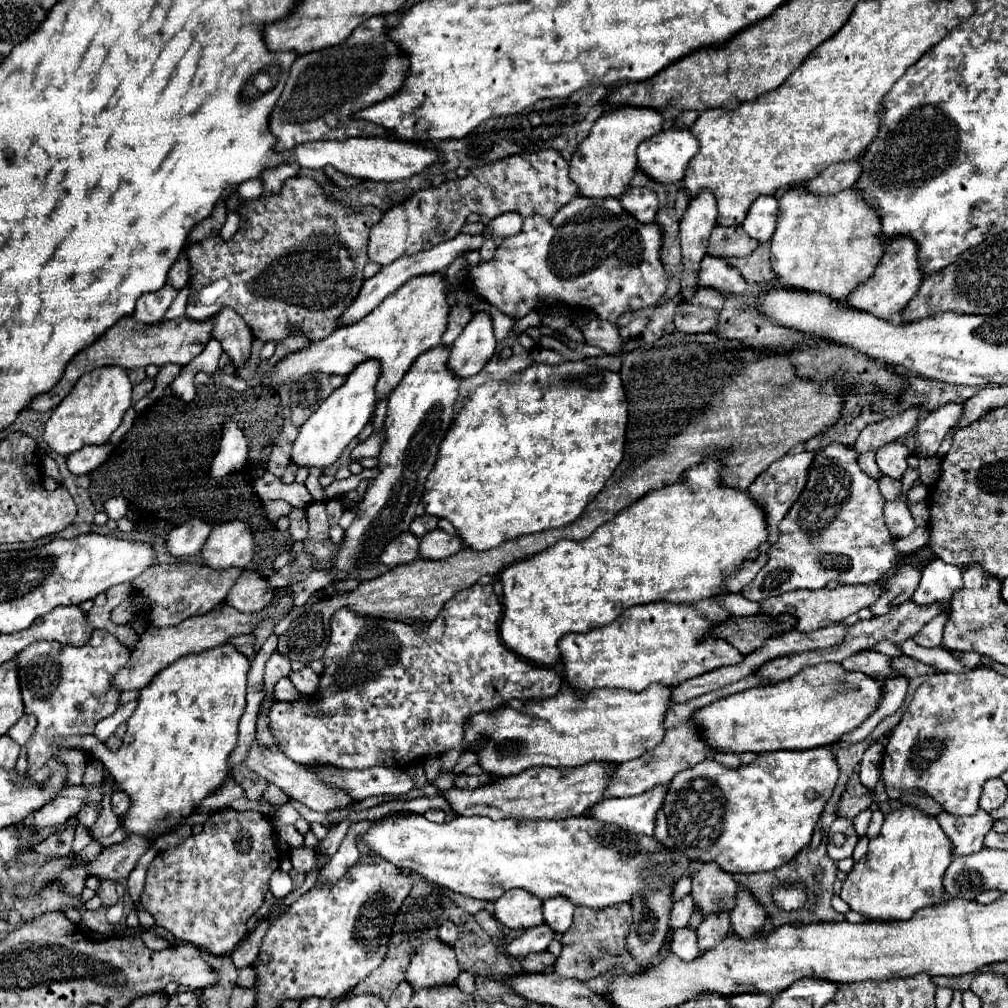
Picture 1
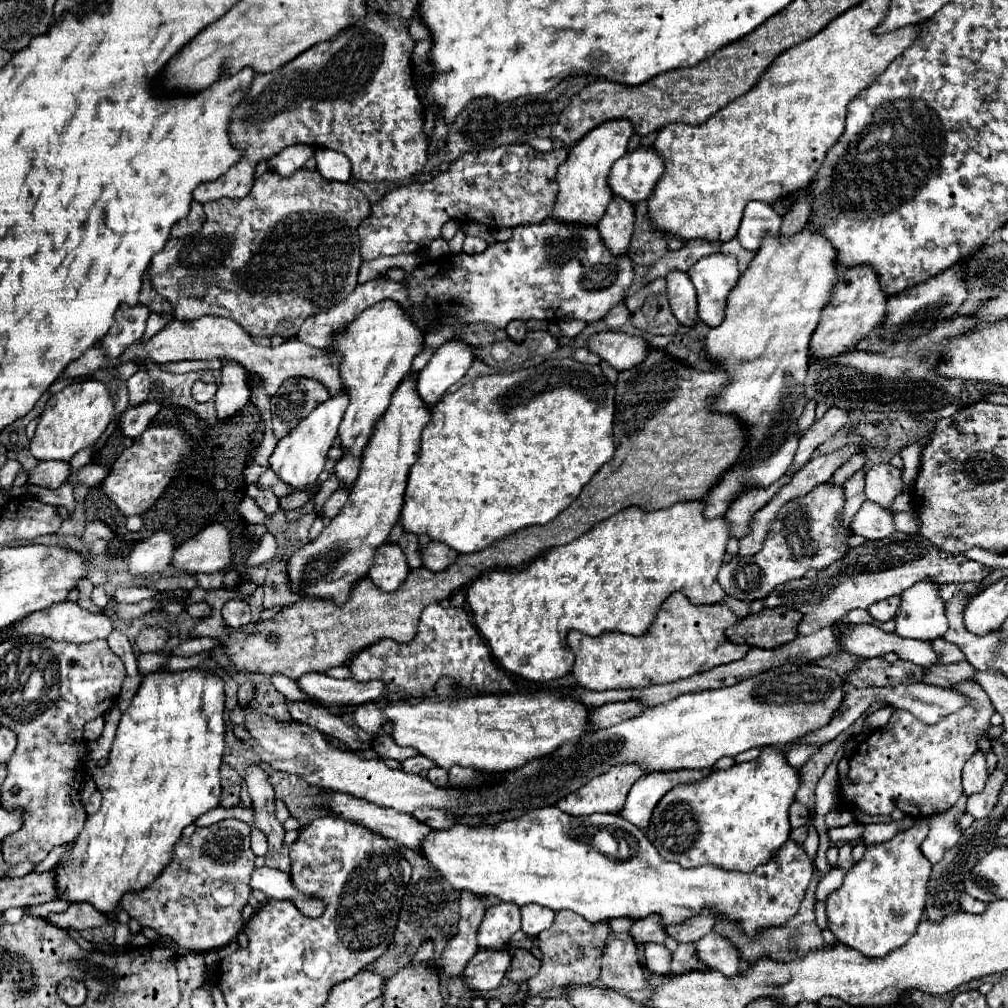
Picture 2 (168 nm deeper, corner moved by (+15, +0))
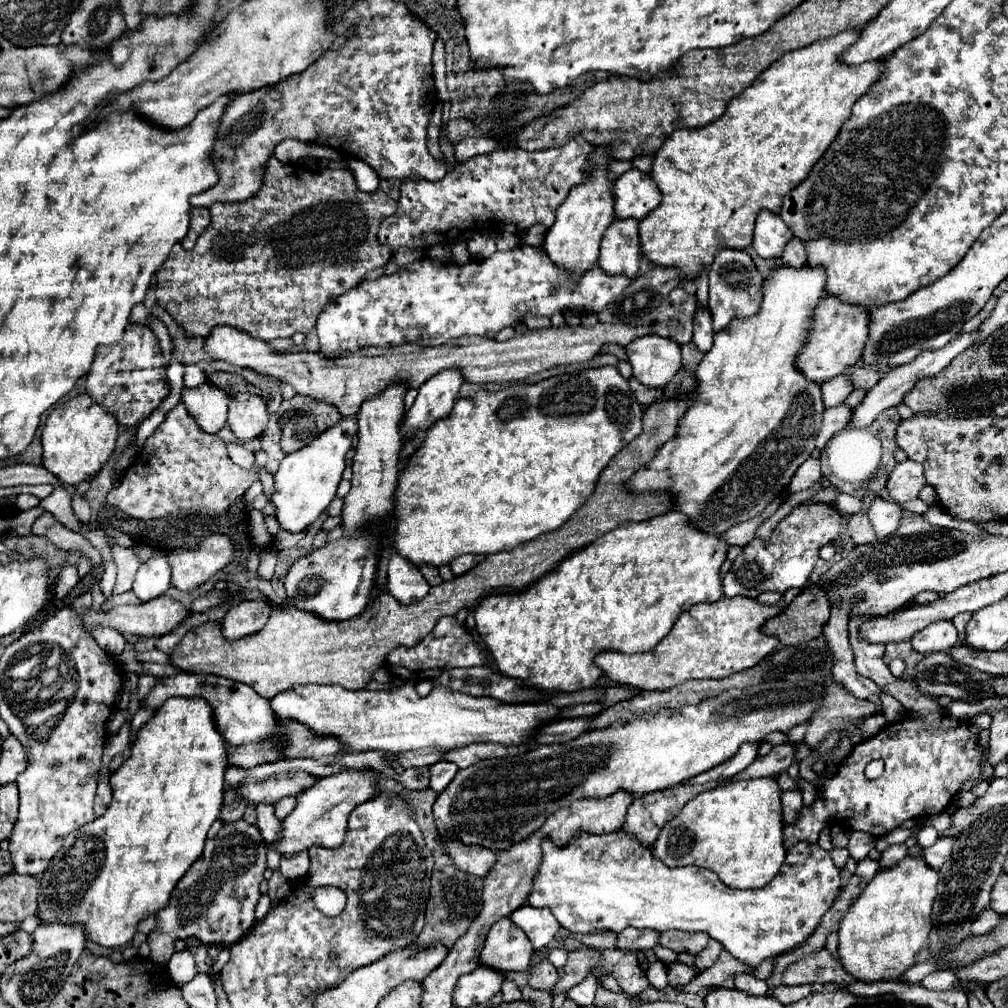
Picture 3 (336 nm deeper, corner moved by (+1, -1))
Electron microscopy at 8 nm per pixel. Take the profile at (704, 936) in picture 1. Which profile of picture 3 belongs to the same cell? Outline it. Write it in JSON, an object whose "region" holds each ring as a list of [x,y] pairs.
{"region":[[[681,962],[669,964],[669,984],[671,986],[685,986],[697,974],[699,974],[699,970],[695,966],[687,966],[687,964],[681,964]]]}

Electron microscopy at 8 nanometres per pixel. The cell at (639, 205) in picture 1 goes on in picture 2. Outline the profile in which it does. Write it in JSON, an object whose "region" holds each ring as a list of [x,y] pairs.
{"region":[[[615,197],[597,225],[603,243],[611,249],[613,255],[625,255],[625,251],[629,249],[633,223],[635,223],[635,211],[631,203]]]}

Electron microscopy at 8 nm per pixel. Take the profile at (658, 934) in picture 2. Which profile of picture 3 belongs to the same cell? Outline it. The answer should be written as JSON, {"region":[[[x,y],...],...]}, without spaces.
{"region":[[[625,928],[617,934],[617,946],[619,950],[653,950],[659,946],[659,936],[655,930]]]}

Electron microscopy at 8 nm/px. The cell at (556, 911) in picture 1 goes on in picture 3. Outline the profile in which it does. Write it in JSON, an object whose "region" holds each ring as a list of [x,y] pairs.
{"region":[[[529,904],[517,908],[511,914],[511,920],[527,934],[535,950],[547,946],[555,938],[557,930],[561,928],[561,924],[555,920],[549,908],[533,908]]]}

